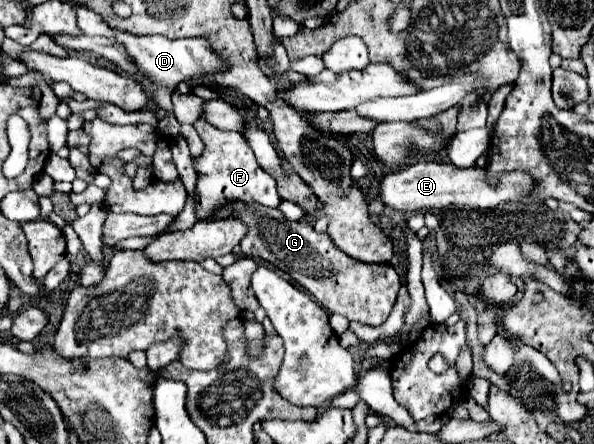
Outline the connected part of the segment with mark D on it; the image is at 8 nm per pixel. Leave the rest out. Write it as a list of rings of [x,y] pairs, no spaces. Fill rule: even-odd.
[[[114,30],[114,34],[116,34],[116,40],[126,46],[128,54],[134,58],[136,66],[144,74],[144,84],[150,90],[152,100],[168,112],[172,110],[170,94],[182,80],[190,80],[190,78],[204,76],[204,74],[218,74],[218,72],[228,70],[226,58],[220,56],[220,52],[216,52],[206,38],[168,40],[164,36],[132,36],[132,34],[120,32],[120,30]]]

